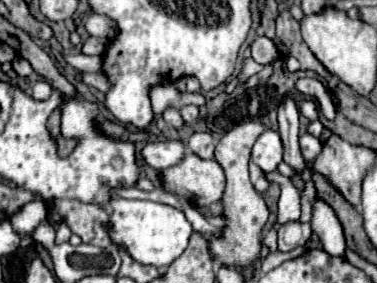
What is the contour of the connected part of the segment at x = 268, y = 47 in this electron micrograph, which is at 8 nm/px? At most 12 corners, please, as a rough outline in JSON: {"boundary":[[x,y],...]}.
{"boundary":[[256,37],[250,49],[252,59],[272,63],[276,45],[268,37]]}

